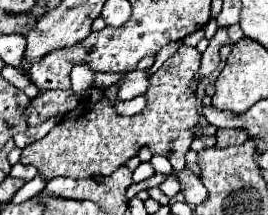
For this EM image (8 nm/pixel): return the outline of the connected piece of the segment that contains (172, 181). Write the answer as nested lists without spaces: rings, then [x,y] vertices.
[[[180,45],[174,57],[170,57],[152,77],[146,89],[146,107],[138,115],[122,117],[116,113],[114,105],[106,95],[98,101],[80,101],[76,109],[62,115],[60,123],[40,141],[26,145],[22,149],[20,161],[24,165],[38,167],[38,173],[44,179],[54,177],[72,177],[72,179],[88,179],[96,173],[112,175],[120,165],[128,159],[136,157],[142,147],[148,147],[152,155],[164,155],[170,165],[172,173],[160,183],[160,189],[170,199],[180,191],[176,171],[184,167],[184,155],[190,149],[194,139],[194,127],[200,121],[200,113],[196,109],[198,99],[190,85],[196,79],[200,69],[200,53],[196,47]]]

